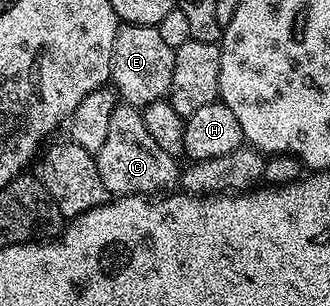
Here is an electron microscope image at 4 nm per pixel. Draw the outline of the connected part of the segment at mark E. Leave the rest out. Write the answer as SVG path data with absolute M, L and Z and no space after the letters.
M123 24L113 42L110 83L122 103L140 110L146 104L166 100L171 95L175 48L159 31L149 24Z

